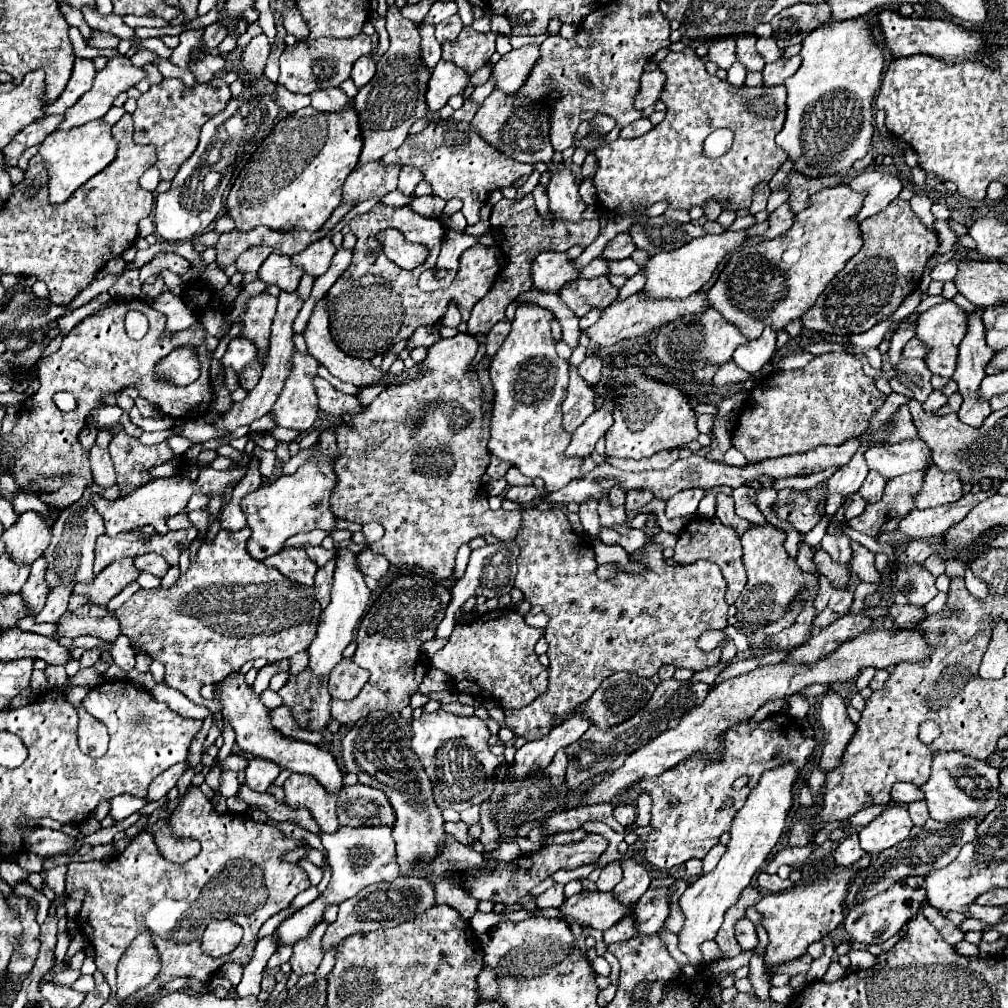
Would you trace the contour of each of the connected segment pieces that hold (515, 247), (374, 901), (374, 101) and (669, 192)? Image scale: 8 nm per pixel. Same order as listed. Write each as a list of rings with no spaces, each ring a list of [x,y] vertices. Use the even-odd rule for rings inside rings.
[[[525,195],[523,199],[501,199],[493,205],[491,213],[491,229],[497,239],[501,253],[507,259],[507,267],[497,275],[497,281],[489,289],[489,293],[473,307],[471,319],[467,321],[467,331],[471,335],[487,333],[497,321],[505,317],[505,307],[517,299],[519,293],[531,289],[531,261],[543,251],[567,251],[573,245],[591,245],[599,235],[599,219],[589,219],[581,222],[545,221],[537,209],[533,195]]]
[[[397,877],[395,881],[385,881],[381,885],[373,883],[365,889],[361,889],[361,893],[357,893],[357,897],[351,897],[349,901],[341,903],[337,921],[333,921],[327,927],[327,933],[323,937],[323,947],[329,949],[333,945],[339,945],[345,937],[359,933],[359,931],[377,931],[381,927],[397,927],[397,925],[409,921],[409,917],[417,917],[435,905],[437,905],[435,889],[427,883],[427,879]]]
[[[391,7],[387,17],[387,31],[391,45],[387,53],[379,59],[375,77],[359,89],[357,97],[353,99],[353,109],[359,115],[359,127],[363,135],[363,151],[359,155],[357,167],[369,163],[369,161],[379,161],[385,153],[391,149],[397,149],[405,137],[413,121],[421,119],[427,115],[427,105],[425,105],[425,87],[429,81],[429,69],[425,69],[419,51],[421,51],[421,37],[413,21],[401,17],[397,7]]]
[[[685,49],[683,53],[669,53],[659,69],[665,73],[665,85],[661,89],[661,99],[667,105],[665,119],[655,125],[649,133],[635,139],[615,139],[613,143],[599,147],[595,151],[599,169],[593,177],[593,185],[597,189],[597,199],[605,211],[611,213],[631,213],[645,211],[659,201],[667,201],[671,209],[689,209],[693,205],[703,205],[709,197],[717,201],[731,199],[731,207],[737,211],[741,207],[751,205],[753,187],[759,181],[769,181],[777,169],[787,161],[787,153],[775,143],[775,135],[781,131],[785,121],[785,87],[731,87],[727,81],[721,81],[715,75],[705,71],[703,61],[695,55],[693,49]],[[727,127],[735,133],[735,141],[731,151],[727,151],[719,159],[707,159],[703,155],[705,137],[719,129]]]

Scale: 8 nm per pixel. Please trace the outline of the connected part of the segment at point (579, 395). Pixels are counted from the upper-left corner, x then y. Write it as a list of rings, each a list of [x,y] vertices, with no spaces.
[[[569,367],[569,387],[567,397],[563,401],[563,427],[572,433],[587,417],[595,411],[595,395],[585,381],[581,381],[581,375],[577,373],[577,367]]]

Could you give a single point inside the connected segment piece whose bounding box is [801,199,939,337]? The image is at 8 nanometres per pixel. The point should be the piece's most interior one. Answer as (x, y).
(896, 247)

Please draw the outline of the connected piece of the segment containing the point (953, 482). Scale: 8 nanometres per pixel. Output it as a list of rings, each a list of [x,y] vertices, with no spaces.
[[[935,465],[927,469],[921,493],[917,495],[917,509],[947,505],[963,497],[963,483],[957,473],[939,471]]]

